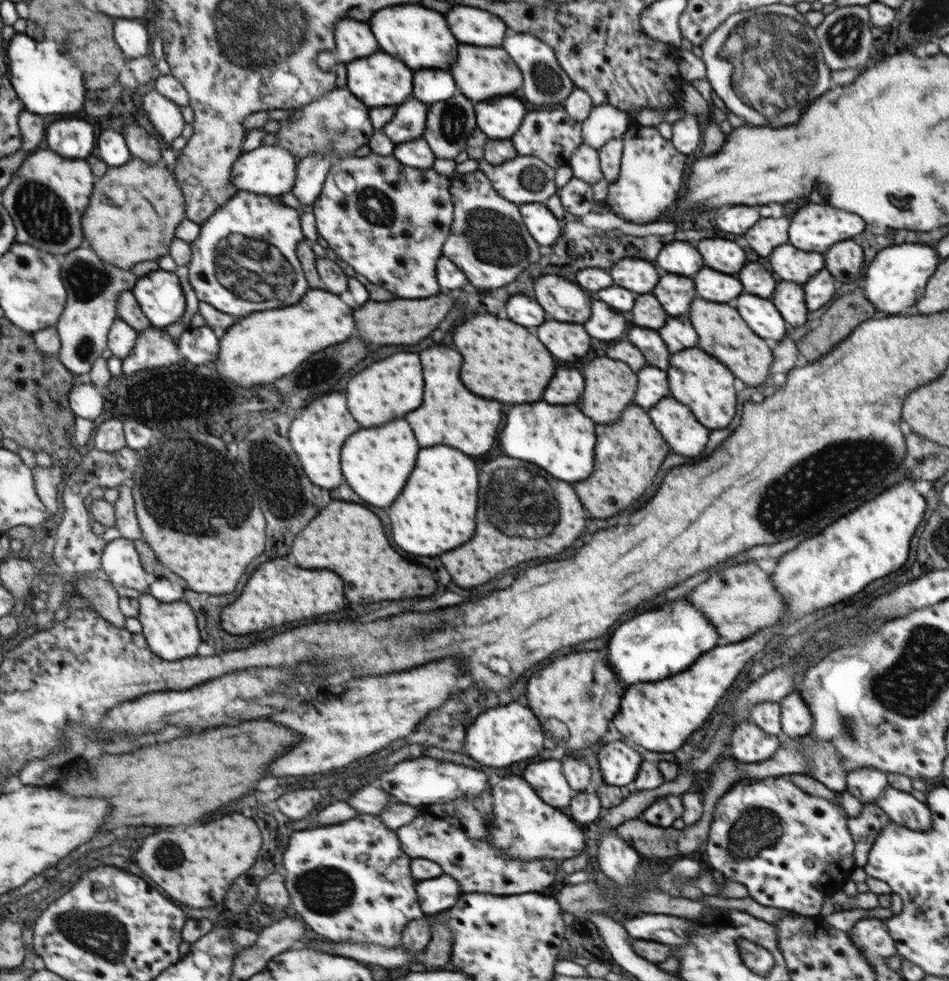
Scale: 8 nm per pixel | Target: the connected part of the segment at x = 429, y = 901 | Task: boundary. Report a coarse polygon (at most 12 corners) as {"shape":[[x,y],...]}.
{"shape":[[444,874],[416,881],[425,915],[452,909],[463,893]]}

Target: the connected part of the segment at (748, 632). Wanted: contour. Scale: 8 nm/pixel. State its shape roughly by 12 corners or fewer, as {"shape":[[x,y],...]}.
{"shape":[[753,560],[688,595],[720,638],[742,642],[785,618]]}

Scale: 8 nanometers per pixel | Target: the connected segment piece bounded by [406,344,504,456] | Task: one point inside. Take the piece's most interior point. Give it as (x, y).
(450, 414)

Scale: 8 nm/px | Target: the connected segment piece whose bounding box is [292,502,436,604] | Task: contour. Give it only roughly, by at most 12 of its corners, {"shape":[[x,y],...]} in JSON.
{"shape":[[332,502],[300,532],[298,566],[328,568],[358,604],[428,596],[426,566],[374,512]]}

